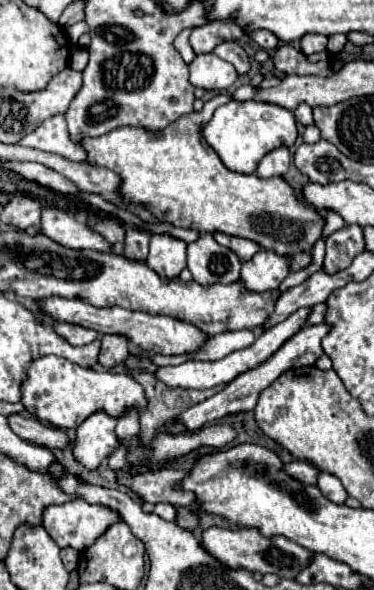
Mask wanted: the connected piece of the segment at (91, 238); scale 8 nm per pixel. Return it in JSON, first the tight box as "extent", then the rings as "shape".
{"extent":[40,207,110,251],"shape":[[[46,207],[42,209],[40,231],[52,241],[70,247],[70,249],[94,249],[94,251],[110,251],[110,245],[94,231],[90,231],[84,223],[80,223],[74,215],[62,209]]]}

